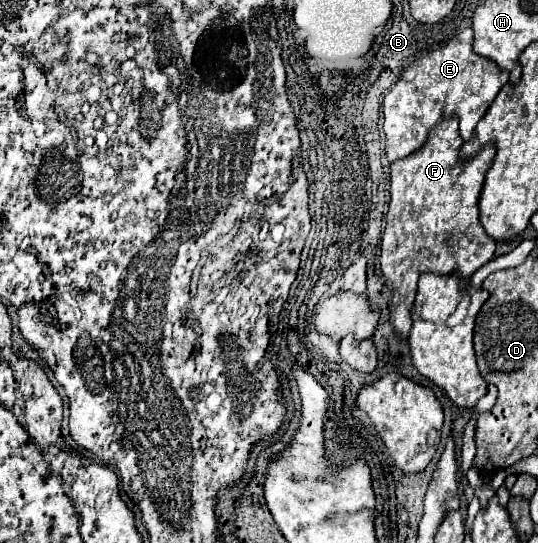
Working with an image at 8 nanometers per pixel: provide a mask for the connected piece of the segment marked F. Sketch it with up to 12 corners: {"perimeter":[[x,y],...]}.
{"perimeter":[[458,117],[390,163],[380,269],[404,339],[422,273],[468,279],[494,145],[462,159]]}

